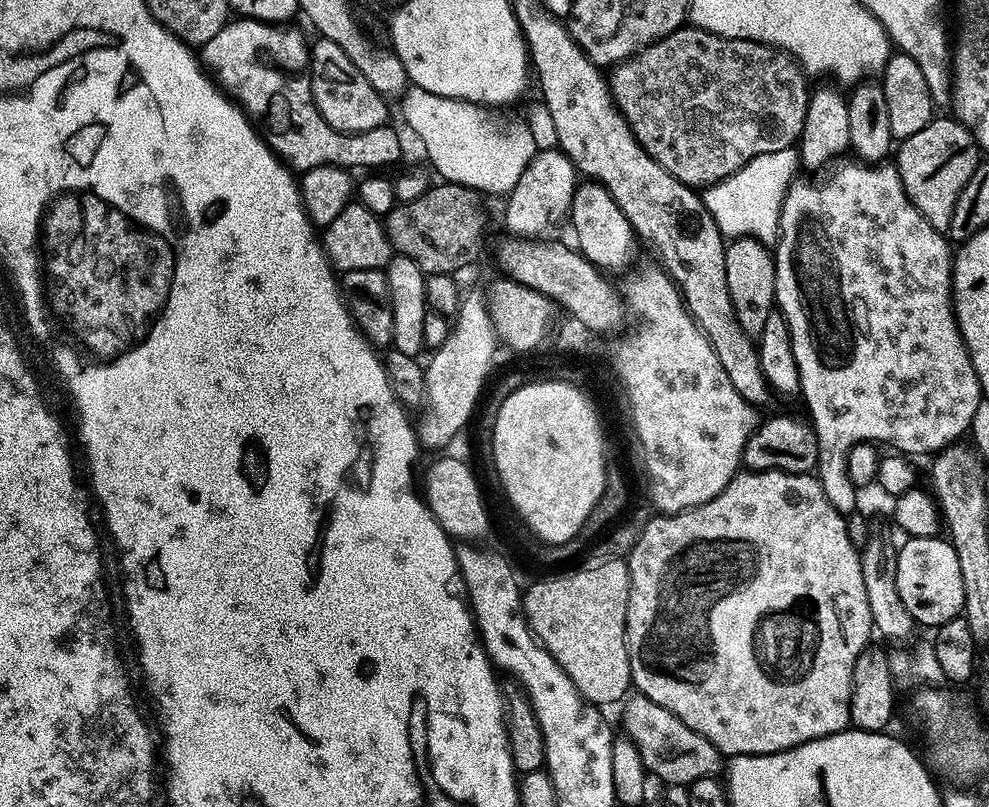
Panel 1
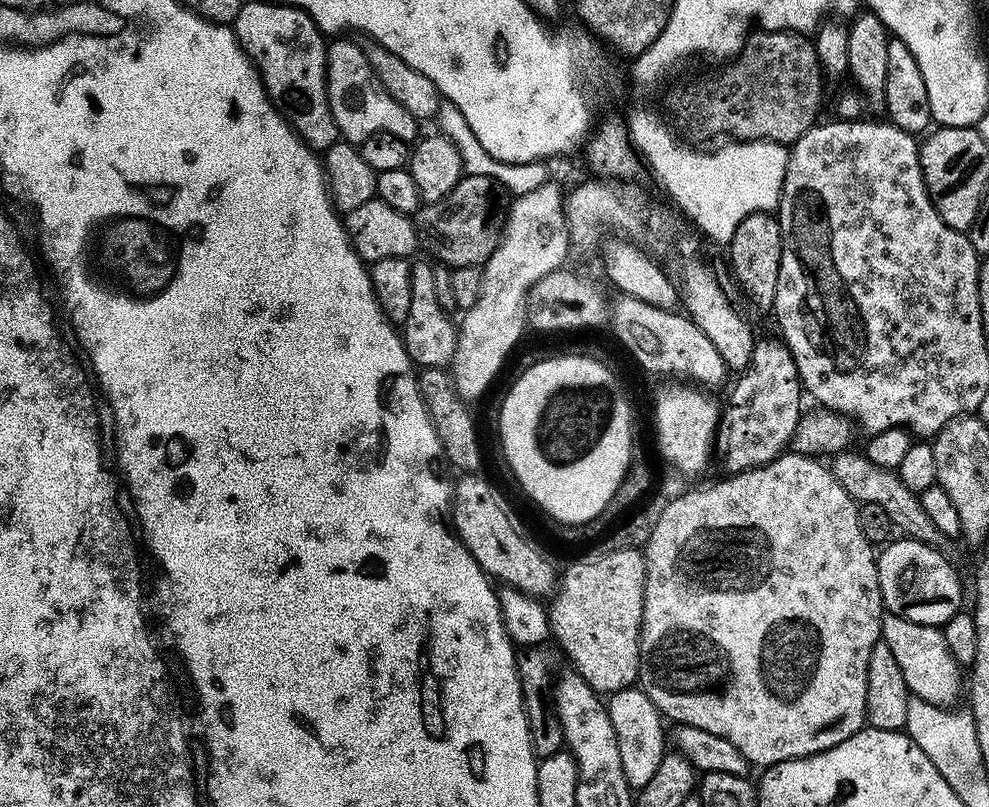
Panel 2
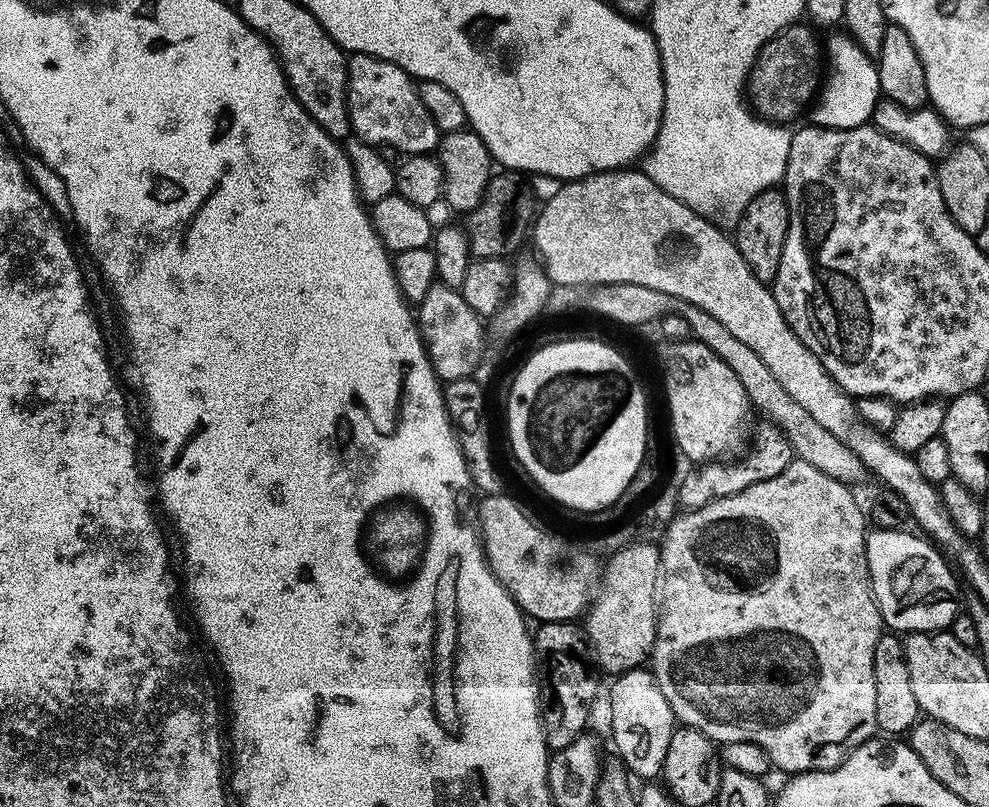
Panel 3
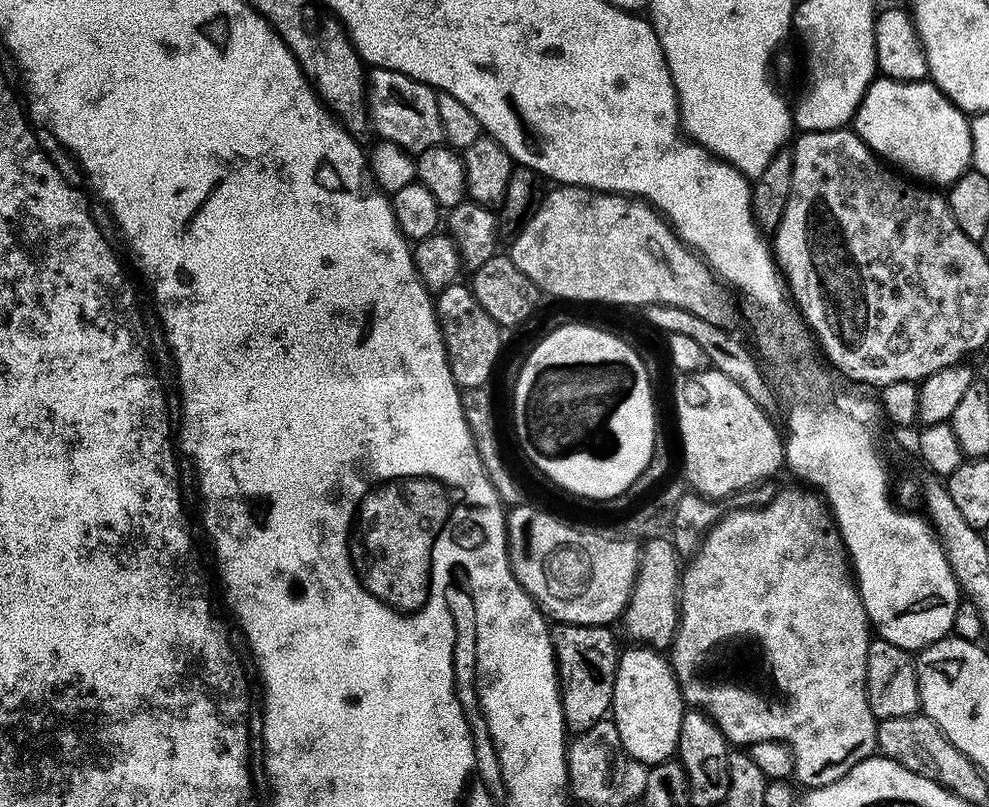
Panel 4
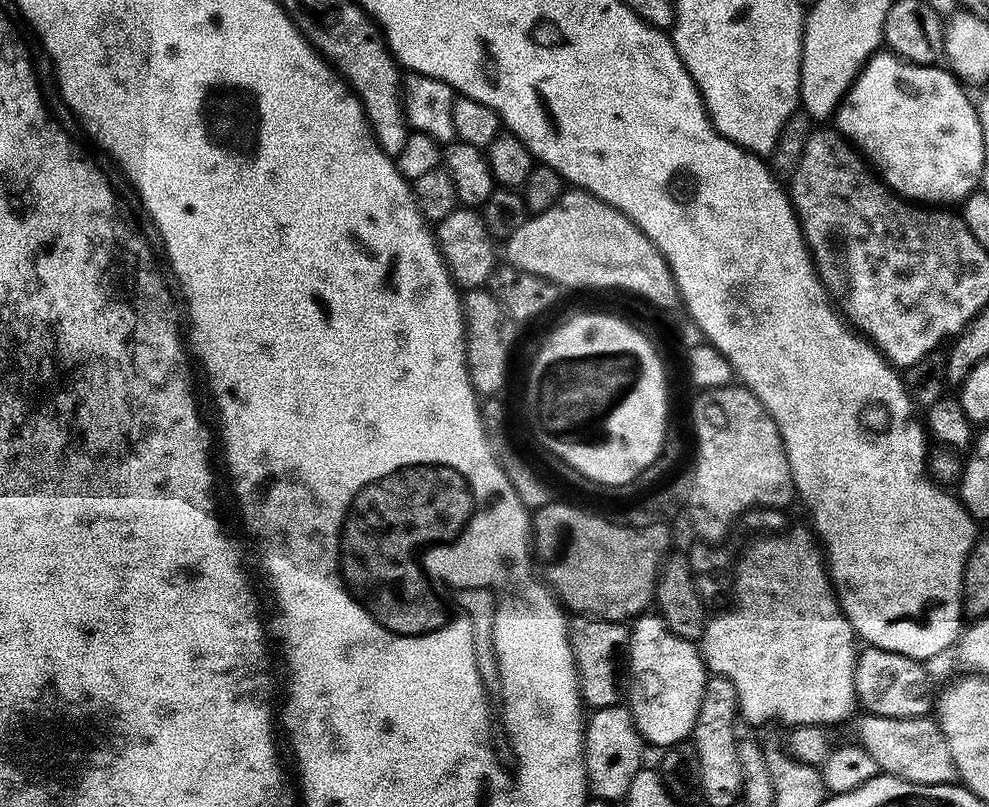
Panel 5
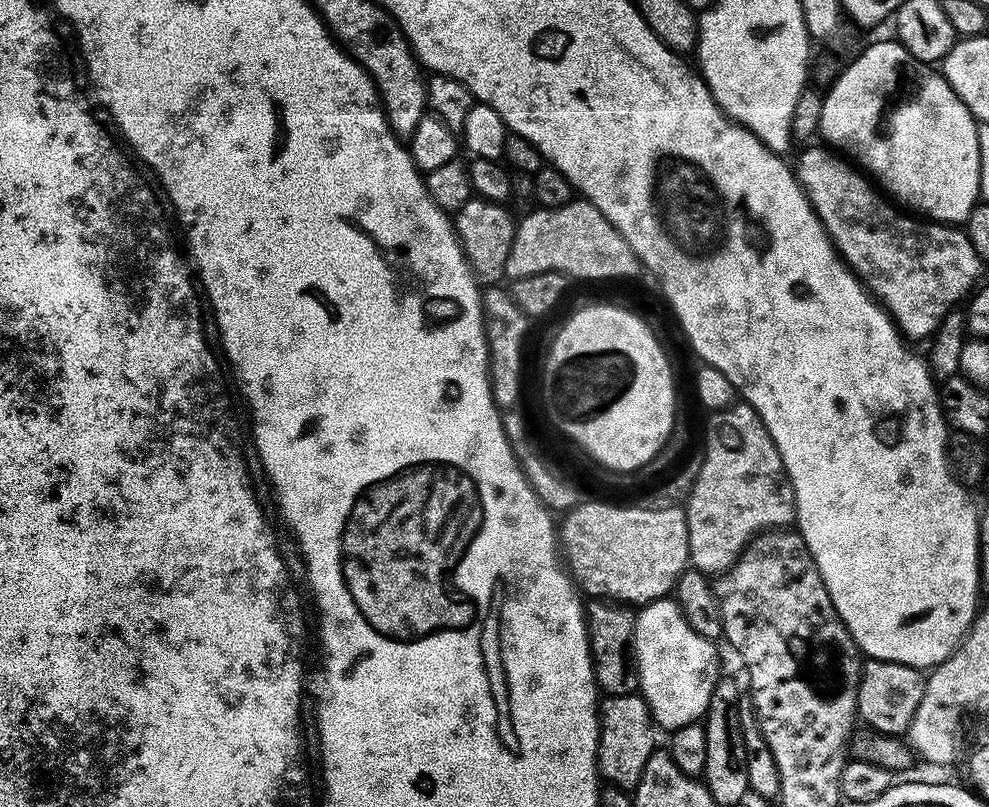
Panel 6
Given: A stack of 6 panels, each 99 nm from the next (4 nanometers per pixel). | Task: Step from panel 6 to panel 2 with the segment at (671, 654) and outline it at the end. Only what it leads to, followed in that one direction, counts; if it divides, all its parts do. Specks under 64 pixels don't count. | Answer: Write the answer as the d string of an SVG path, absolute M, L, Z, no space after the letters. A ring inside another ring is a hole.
M639 686L611 693L606 707L614 728L614 738L618 742L618 758L622 758L622 774L629 788L639 790L650 782L650 778L654 778L654 770L658 770L658 762L662 762L666 754L666 732L664 736L664 728L660 725L662 713Z

